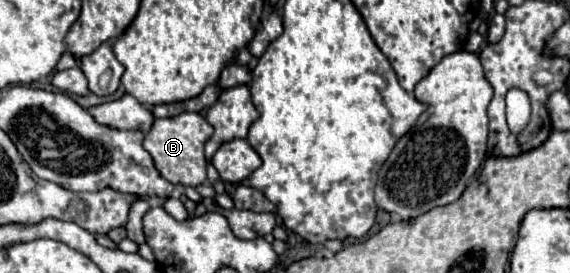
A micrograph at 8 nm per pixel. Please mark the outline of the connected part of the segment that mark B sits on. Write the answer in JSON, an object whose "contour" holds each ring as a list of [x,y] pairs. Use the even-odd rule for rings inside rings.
{"contour":[[[183,112],[173,118],[159,118],[145,134],[143,148],[153,156],[155,168],[173,184],[199,186],[207,180],[207,160],[203,154],[205,142],[211,138],[213,126],[197,112]]]}

